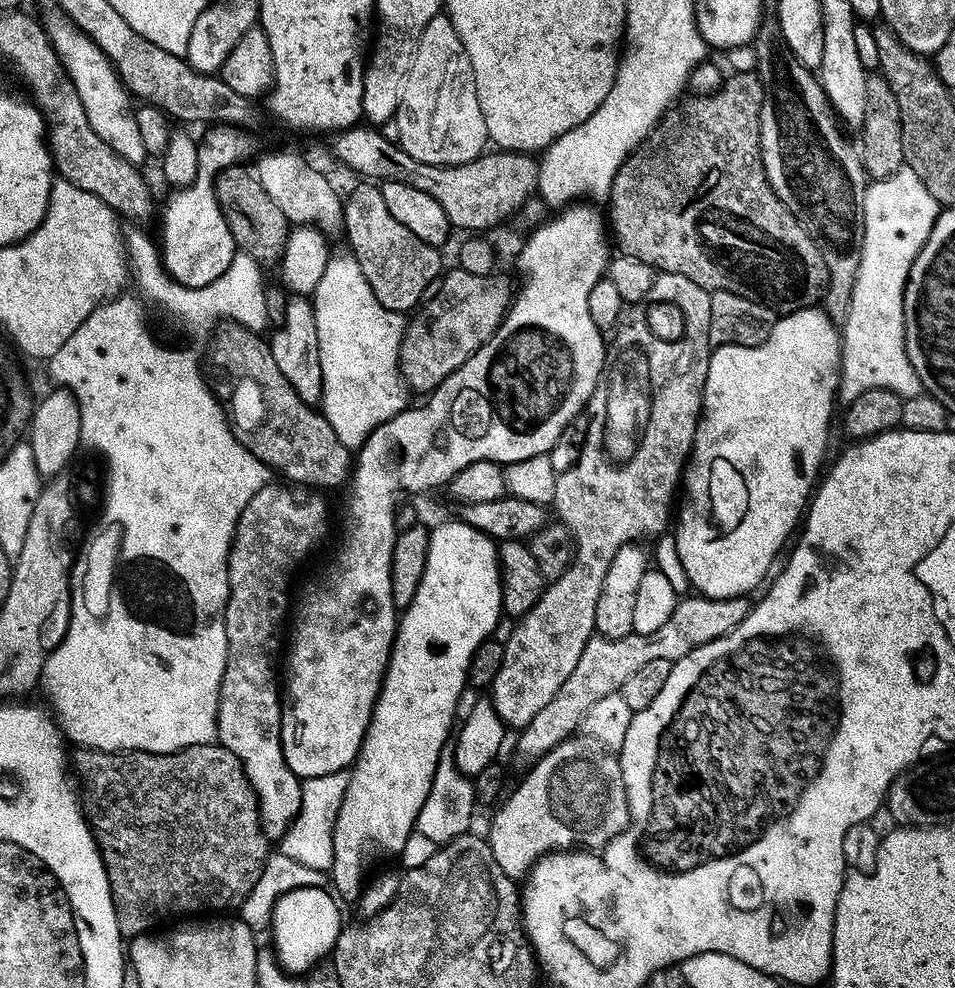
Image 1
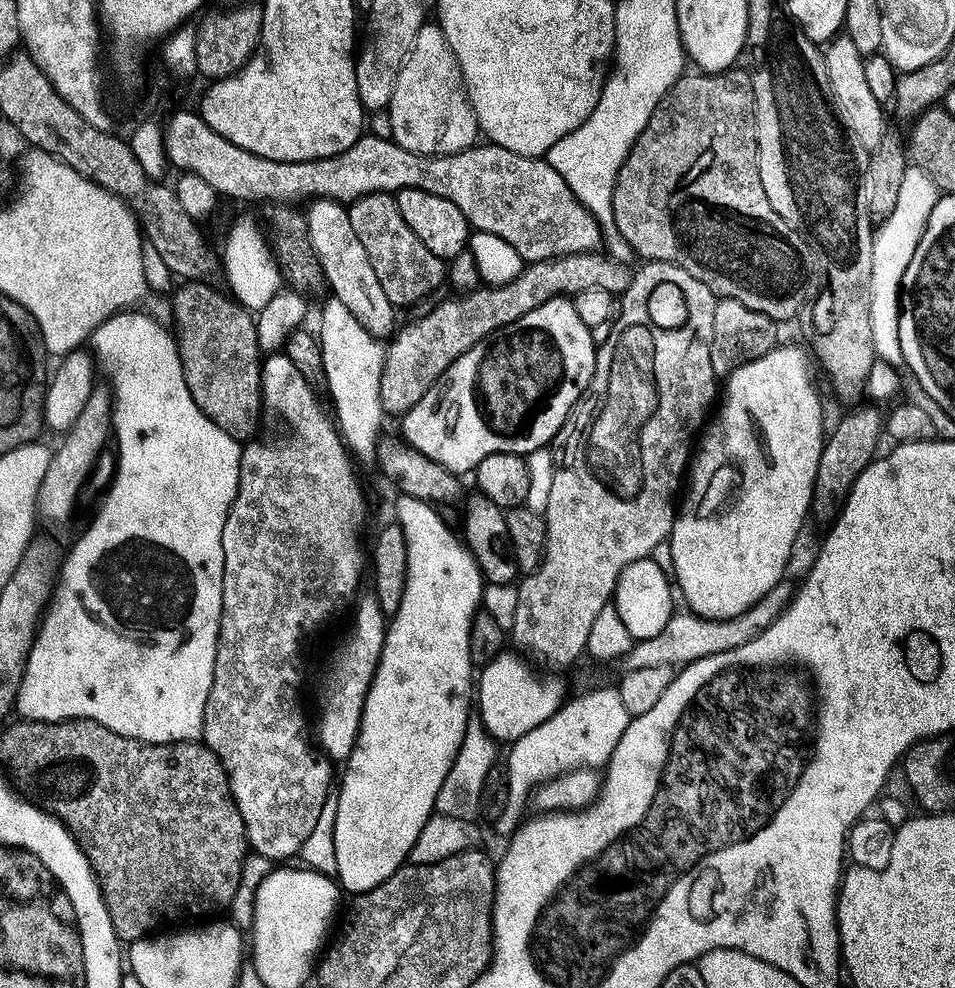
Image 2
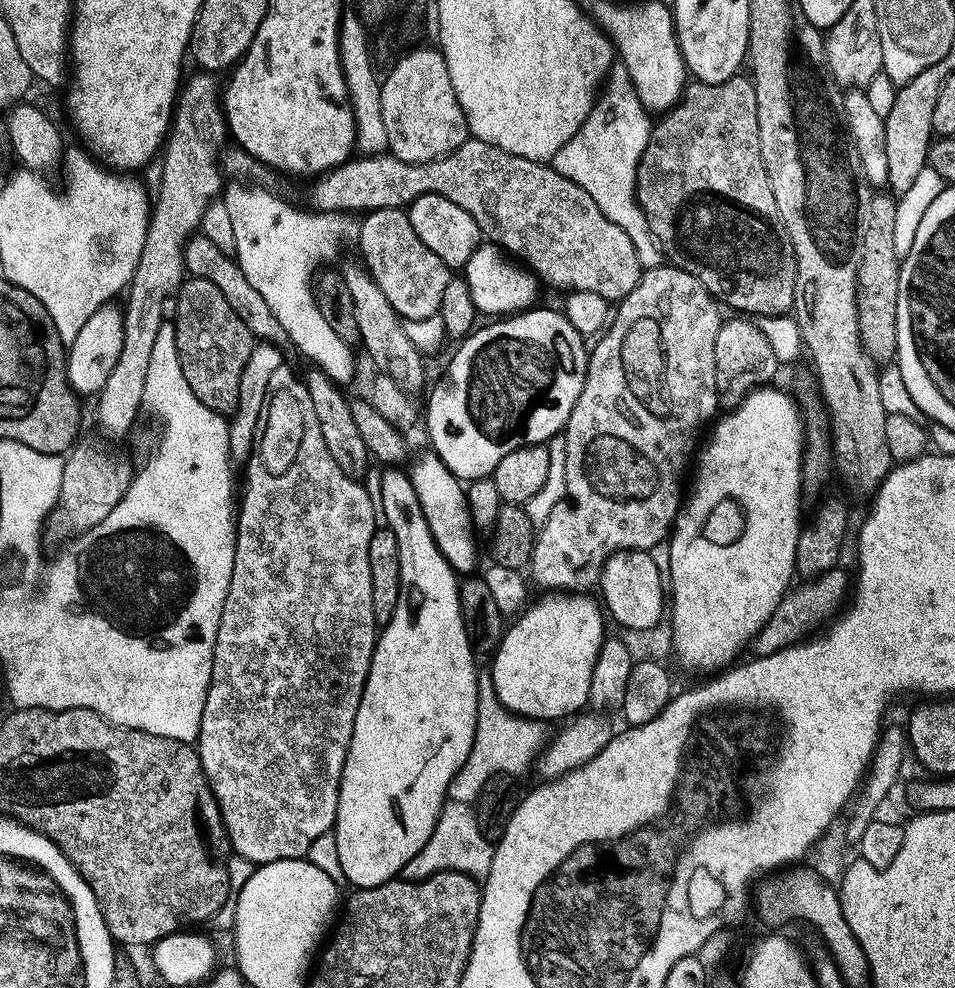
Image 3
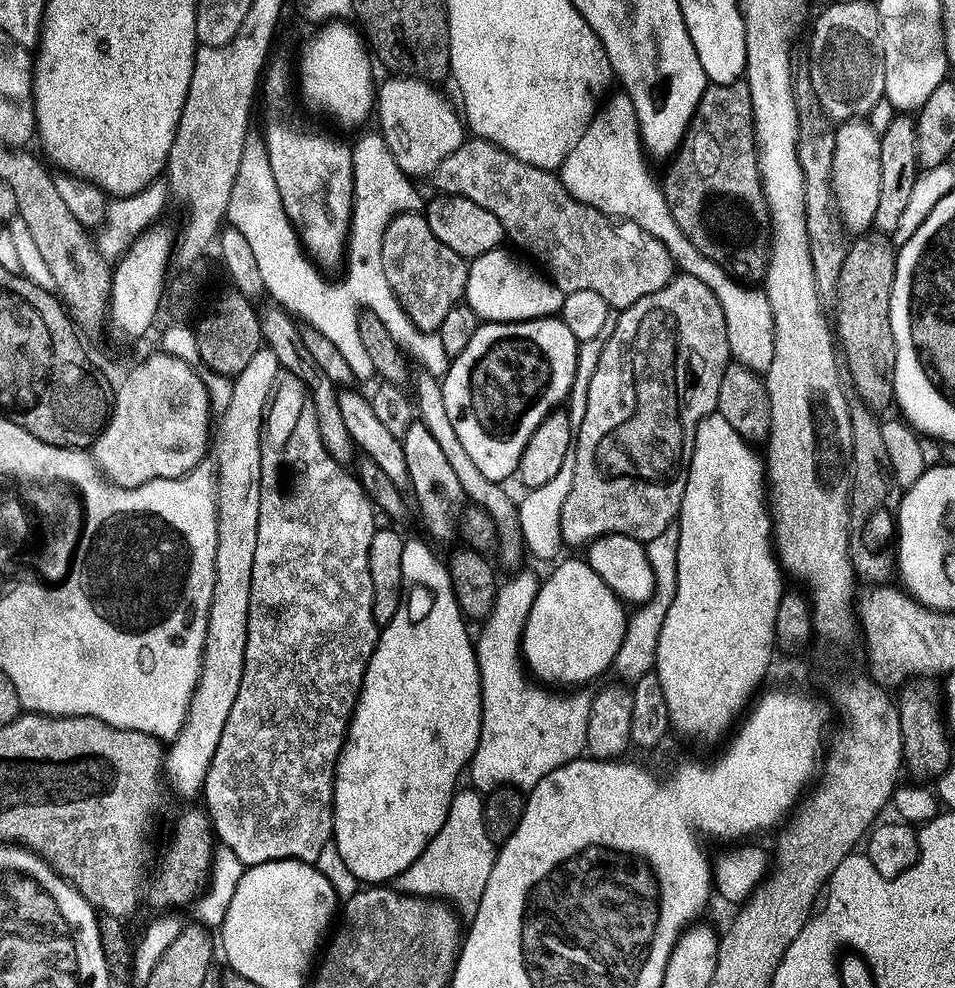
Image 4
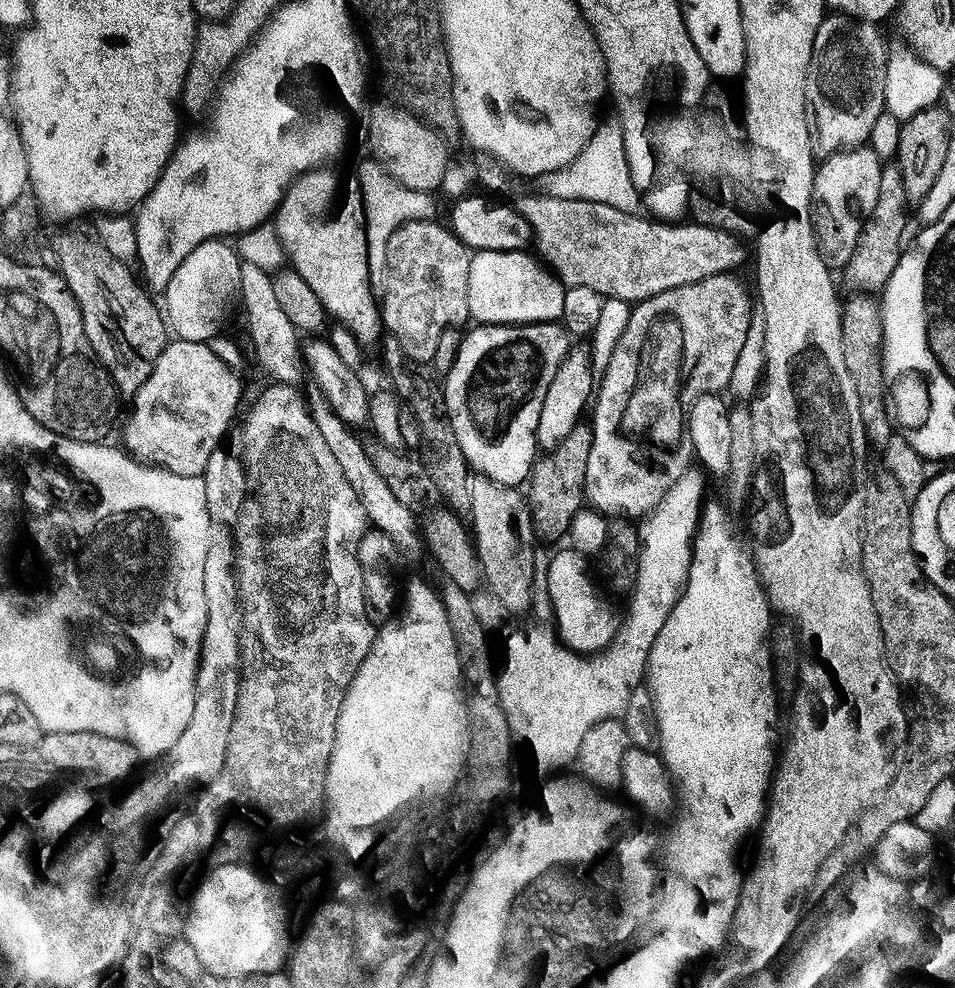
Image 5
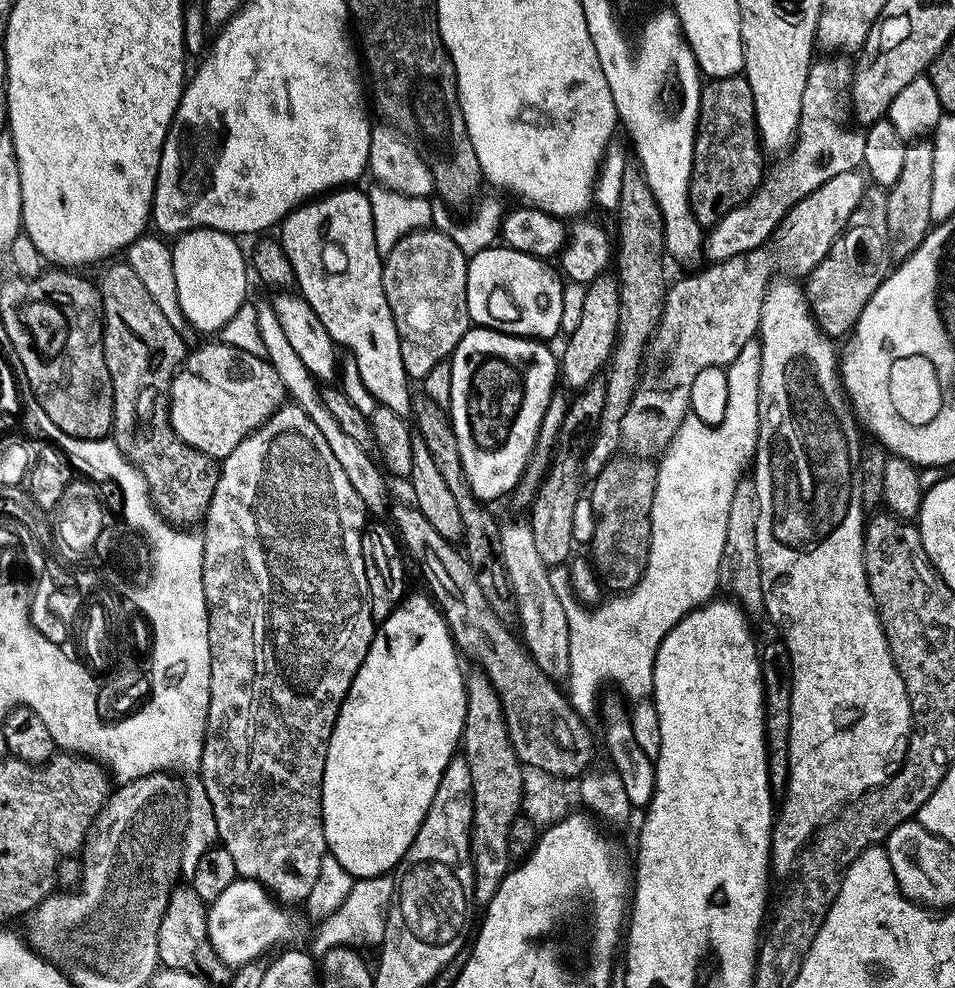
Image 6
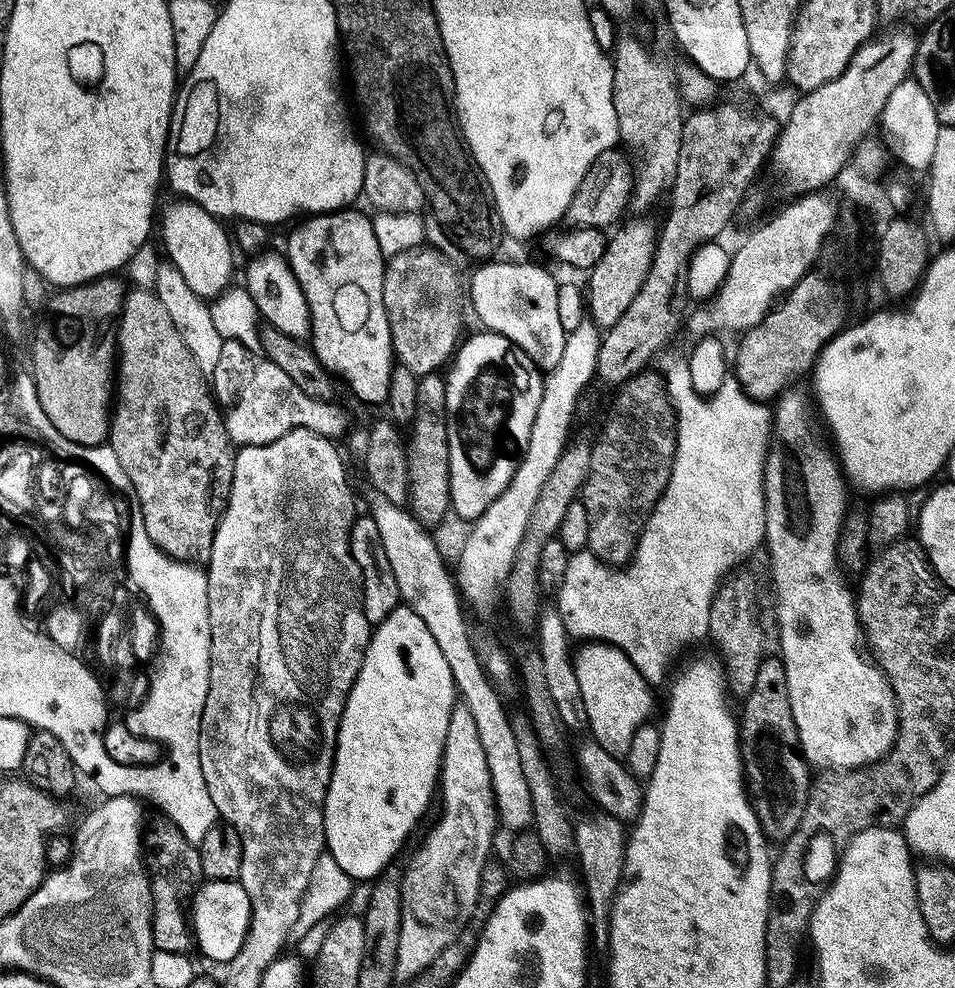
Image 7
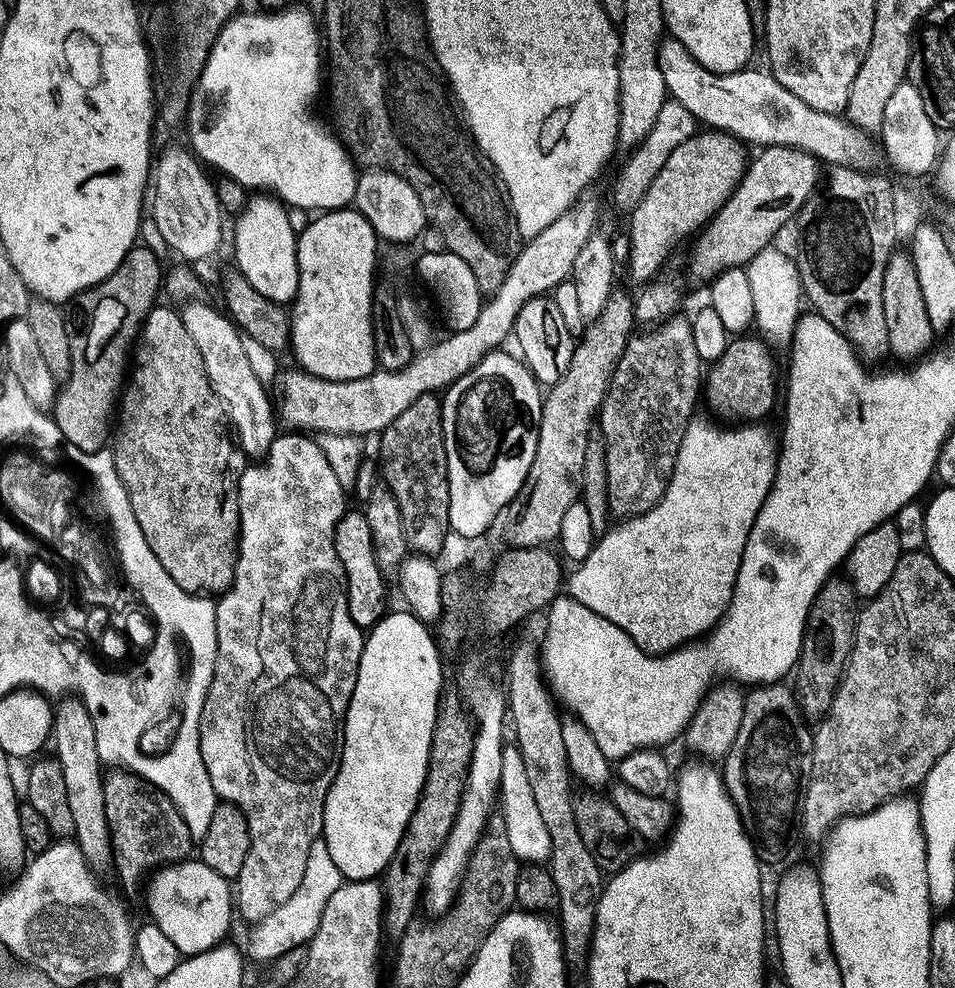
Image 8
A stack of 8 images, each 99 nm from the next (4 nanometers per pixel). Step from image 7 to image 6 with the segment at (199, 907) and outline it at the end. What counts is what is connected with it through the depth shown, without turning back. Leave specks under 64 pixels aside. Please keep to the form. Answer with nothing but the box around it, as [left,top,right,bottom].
[207,879,292,970]

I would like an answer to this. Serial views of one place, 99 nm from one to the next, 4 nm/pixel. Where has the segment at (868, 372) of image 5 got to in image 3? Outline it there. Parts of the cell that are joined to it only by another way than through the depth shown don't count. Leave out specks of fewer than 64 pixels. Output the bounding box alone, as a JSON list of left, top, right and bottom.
[856,192,901,364]

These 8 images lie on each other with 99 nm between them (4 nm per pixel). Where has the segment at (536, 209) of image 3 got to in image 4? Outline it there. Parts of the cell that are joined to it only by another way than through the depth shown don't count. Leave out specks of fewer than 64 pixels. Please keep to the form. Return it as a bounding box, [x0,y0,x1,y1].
[430,139,672,310]

